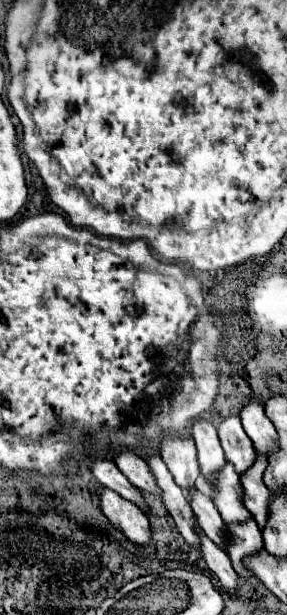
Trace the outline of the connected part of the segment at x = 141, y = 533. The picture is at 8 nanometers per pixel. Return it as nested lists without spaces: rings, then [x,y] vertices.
[[[109,488],[99,490],[99,502],[101,502],[103,514],[109,518],[109,522],[117,530],[121,530],[127,536],[127,540],[131,540],[133,544],[139,544],[139,546],[151,544],[149,520],[137,504],[129,502],[127,498],[117,496]]]

